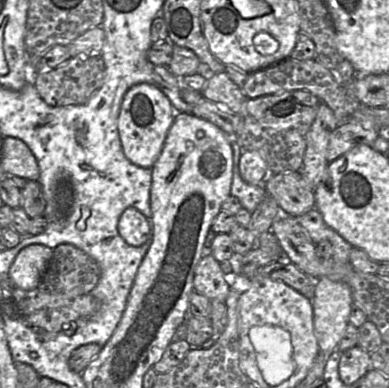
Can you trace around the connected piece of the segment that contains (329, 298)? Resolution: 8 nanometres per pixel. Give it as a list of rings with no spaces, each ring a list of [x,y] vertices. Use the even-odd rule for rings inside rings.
[[[328,277],[318,279],[312,299],[314,330],[320,352],[330,356],[349,324],[354,306],[351,288]]]

